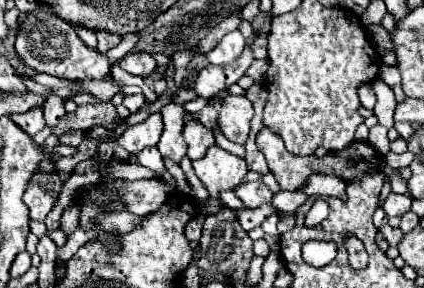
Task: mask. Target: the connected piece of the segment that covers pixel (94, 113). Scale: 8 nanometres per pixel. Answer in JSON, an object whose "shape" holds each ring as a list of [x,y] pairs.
{"shape":[[[111,101],[107,103],[87,103],[87,105],[77,105],[73,113],[67,113],[61,123],[53,129],[55,135],[65,133],[67,129],[73,129],[69,125],[81,125],[87,129],[87,125],[105,125],[107,129],[115,129],[119,125],[121,117],[115,111],[115,105]]]}

